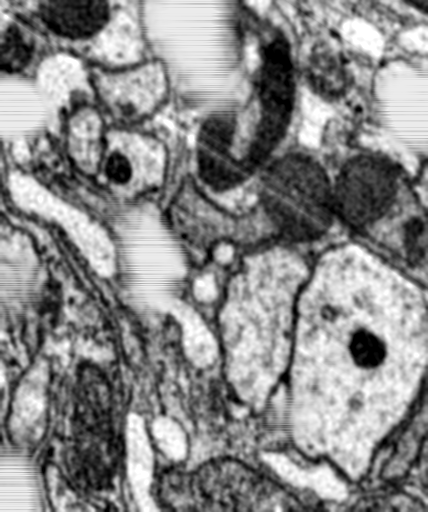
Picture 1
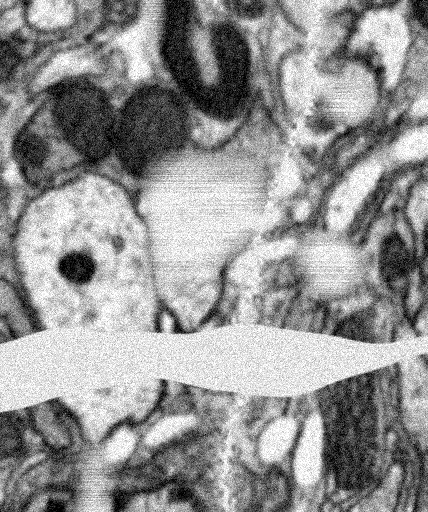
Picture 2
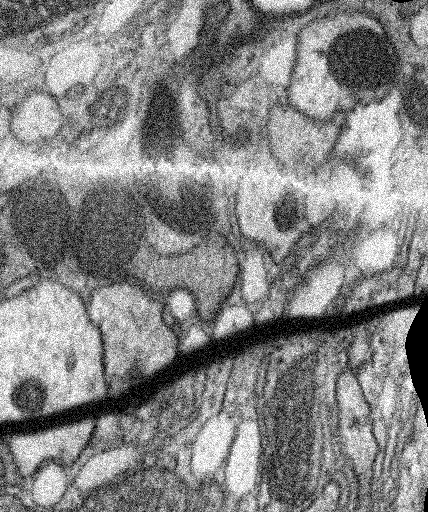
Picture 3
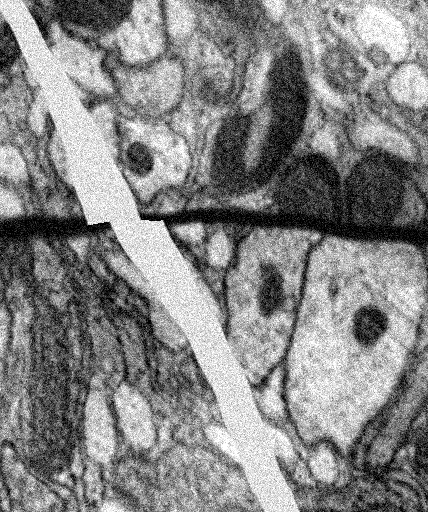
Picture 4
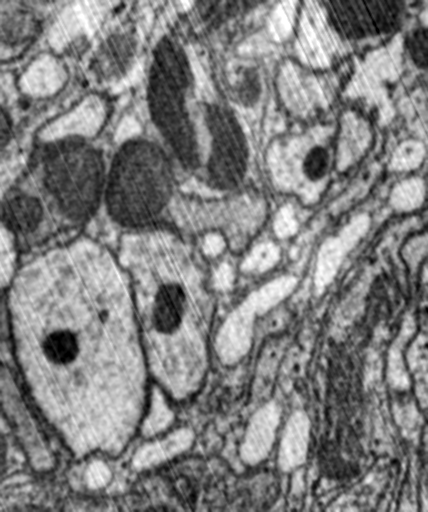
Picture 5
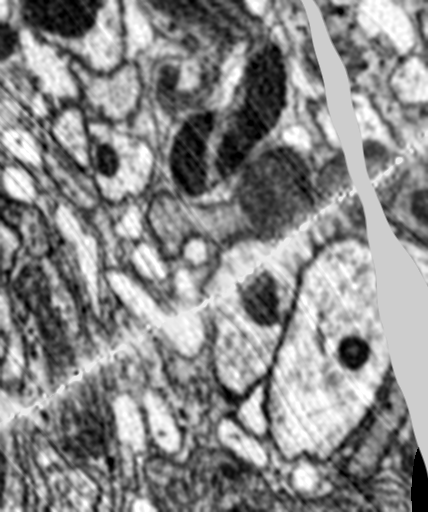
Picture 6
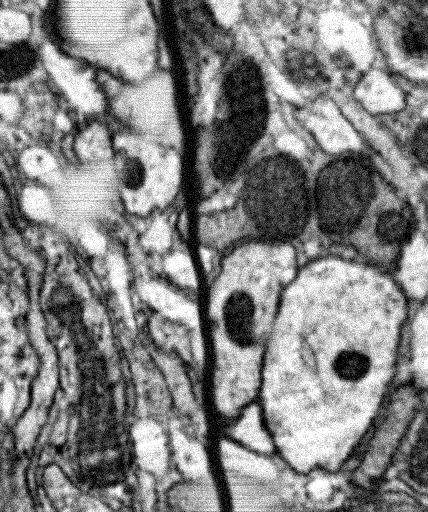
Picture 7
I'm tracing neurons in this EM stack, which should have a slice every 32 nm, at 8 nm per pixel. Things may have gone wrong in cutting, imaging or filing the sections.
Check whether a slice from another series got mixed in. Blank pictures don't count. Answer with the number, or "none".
none

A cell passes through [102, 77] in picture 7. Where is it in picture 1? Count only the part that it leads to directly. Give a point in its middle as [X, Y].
[130, 95]

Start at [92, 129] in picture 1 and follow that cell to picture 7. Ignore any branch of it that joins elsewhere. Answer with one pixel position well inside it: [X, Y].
[93, 147]

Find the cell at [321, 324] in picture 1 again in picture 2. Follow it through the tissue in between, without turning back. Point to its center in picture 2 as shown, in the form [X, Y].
[82, 257]

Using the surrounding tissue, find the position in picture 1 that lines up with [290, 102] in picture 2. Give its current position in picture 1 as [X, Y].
[158, 184]

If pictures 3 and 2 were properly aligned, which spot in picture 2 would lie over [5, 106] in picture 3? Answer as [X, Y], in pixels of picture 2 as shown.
[21, 1]

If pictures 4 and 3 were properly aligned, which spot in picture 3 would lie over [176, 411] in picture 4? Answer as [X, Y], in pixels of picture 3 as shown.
[173, 437]

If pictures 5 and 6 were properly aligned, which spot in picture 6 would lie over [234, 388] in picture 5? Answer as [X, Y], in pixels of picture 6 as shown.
[185, 377]

